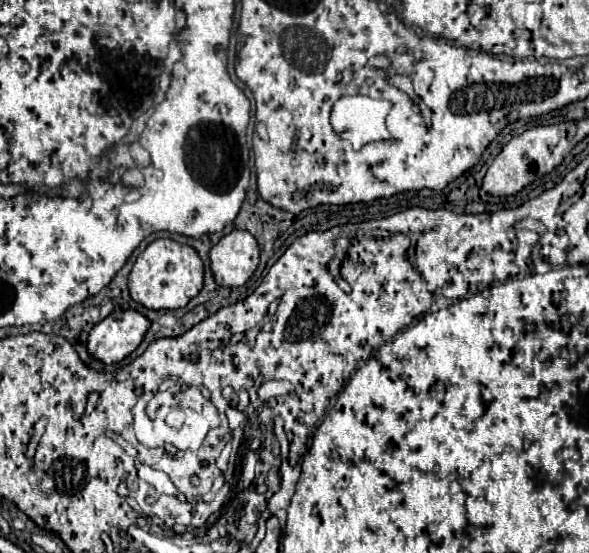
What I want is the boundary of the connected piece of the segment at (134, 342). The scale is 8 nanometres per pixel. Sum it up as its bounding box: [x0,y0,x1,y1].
[88,309,150,365]

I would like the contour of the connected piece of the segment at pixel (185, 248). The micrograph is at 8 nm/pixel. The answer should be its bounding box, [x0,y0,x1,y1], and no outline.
[128,239,204,309]

